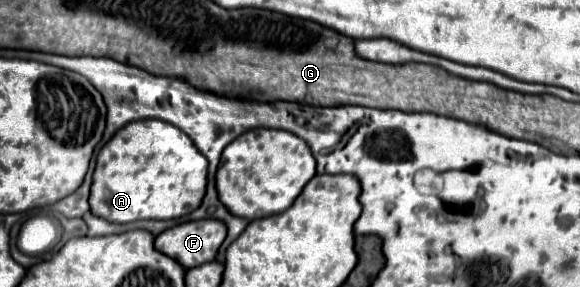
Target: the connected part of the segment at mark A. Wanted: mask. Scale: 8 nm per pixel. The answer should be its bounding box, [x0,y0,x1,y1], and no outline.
[91,120,207,222]

